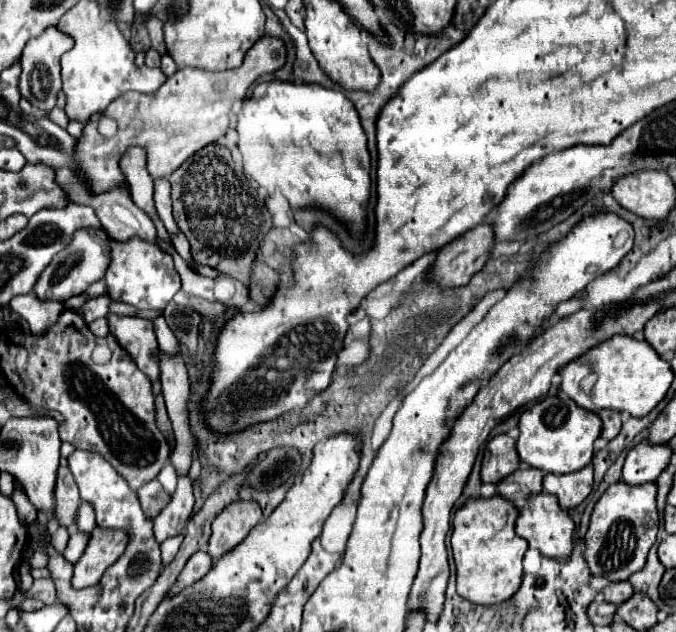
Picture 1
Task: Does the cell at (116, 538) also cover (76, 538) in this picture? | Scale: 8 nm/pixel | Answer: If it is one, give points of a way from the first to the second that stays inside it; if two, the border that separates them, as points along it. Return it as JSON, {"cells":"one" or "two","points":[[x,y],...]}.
{"cells":"two","points":[[74,564],[81,558],[81,555],[83,555],[83,553],[85,552],[85,549],[87,548],[90,539],[90,535]]}

